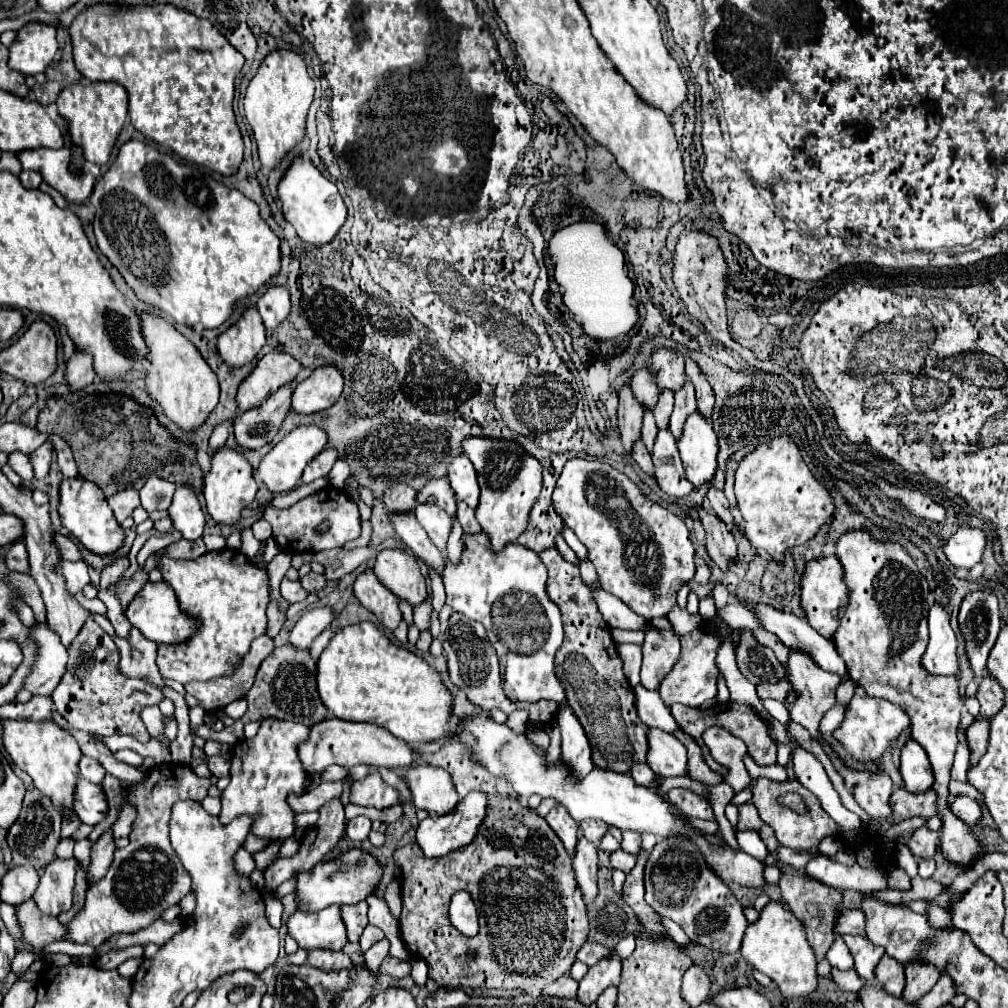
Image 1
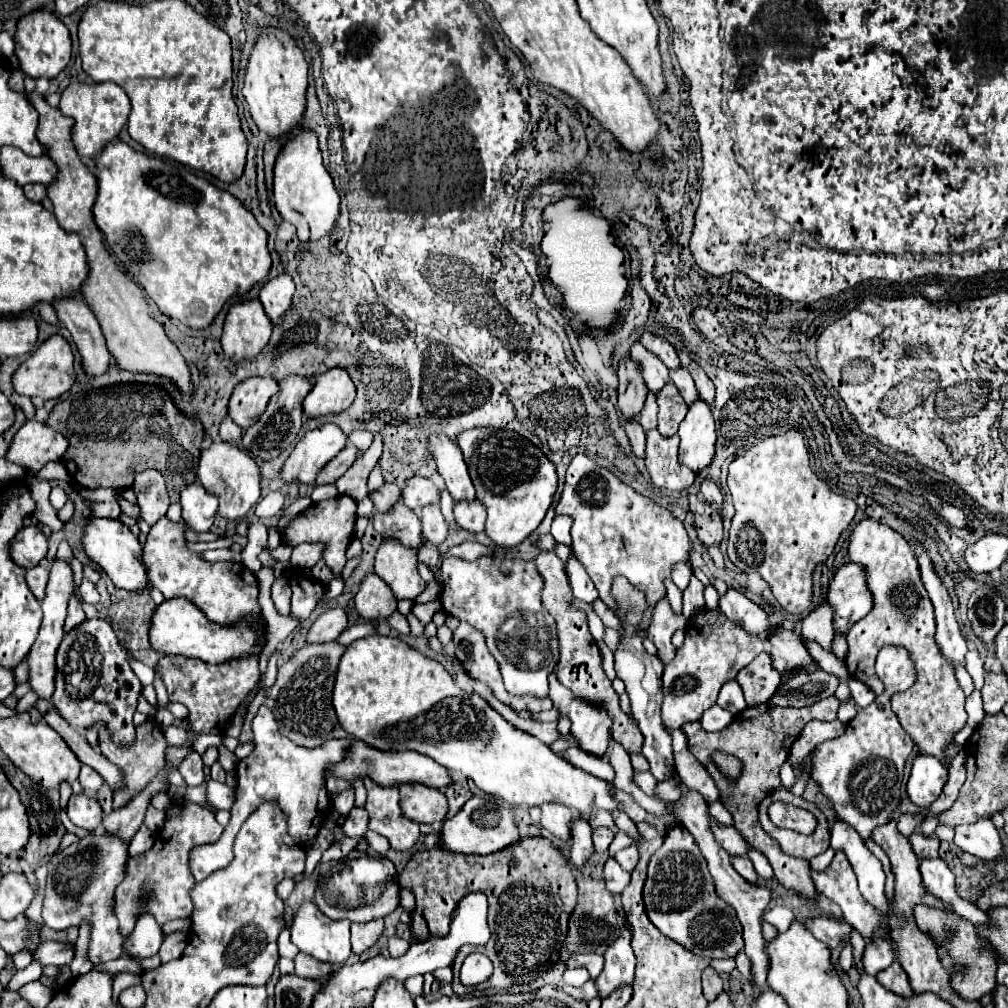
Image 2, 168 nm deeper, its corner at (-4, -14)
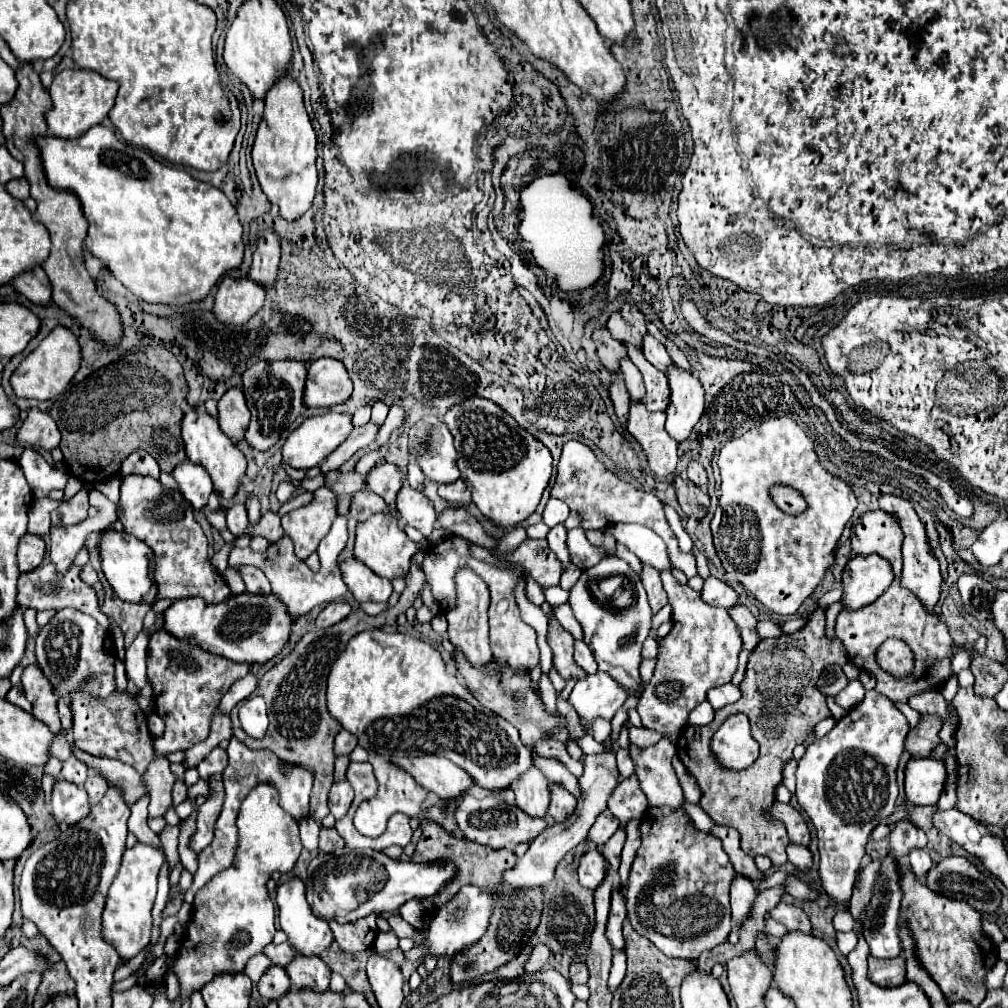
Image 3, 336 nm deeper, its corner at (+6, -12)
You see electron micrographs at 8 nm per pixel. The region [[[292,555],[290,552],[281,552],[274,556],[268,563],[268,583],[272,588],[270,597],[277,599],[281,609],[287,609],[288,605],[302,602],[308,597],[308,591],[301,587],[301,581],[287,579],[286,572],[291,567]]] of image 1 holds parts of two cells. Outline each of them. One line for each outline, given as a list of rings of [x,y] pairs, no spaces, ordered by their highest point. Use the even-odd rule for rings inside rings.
[[[281,552],[274,556],[273,560],[268,563],[266,567],[266,573],[268,573],[268,583],[272,588],[270,591],[270,597],[277,599],[280,603],[281,609],[287,609],[288,603],[284,601],[284,598],[280,594],[281,579],[286,577],[286,572],[291,567],[292,555],[290,552]]]
[[[284,577],[280,583],[280,594],[288,605],[302,602],[308,597],[308,591],[301,587],[301,581],[292,581]]]

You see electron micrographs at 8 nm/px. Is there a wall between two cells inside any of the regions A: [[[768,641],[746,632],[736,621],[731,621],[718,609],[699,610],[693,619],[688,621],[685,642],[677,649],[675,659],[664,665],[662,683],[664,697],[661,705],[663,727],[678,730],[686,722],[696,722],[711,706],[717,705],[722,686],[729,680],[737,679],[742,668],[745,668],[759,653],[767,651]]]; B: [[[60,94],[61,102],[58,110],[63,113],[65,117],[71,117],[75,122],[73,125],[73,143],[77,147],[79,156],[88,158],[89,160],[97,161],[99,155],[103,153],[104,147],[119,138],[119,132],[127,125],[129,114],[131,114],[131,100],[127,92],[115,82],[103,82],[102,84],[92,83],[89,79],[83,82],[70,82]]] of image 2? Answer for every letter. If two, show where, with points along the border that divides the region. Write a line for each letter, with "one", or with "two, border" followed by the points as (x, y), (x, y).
A: one
B: one

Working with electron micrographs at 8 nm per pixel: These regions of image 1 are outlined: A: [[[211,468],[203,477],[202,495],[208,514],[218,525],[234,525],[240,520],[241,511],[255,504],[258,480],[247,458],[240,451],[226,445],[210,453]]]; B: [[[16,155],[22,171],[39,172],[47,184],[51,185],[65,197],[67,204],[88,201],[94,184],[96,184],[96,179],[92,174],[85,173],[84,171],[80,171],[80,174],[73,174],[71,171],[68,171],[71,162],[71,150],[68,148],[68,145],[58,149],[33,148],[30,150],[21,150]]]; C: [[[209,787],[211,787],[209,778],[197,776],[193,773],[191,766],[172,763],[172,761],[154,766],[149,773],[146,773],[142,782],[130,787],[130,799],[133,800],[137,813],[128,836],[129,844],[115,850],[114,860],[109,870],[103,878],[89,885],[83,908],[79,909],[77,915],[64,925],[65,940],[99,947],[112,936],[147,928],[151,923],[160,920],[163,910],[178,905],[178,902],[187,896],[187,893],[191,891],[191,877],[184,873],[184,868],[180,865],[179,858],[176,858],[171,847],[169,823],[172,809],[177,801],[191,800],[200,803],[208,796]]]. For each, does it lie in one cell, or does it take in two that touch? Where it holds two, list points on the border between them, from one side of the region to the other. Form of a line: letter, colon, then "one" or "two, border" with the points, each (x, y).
A: one
B: one
C: one

